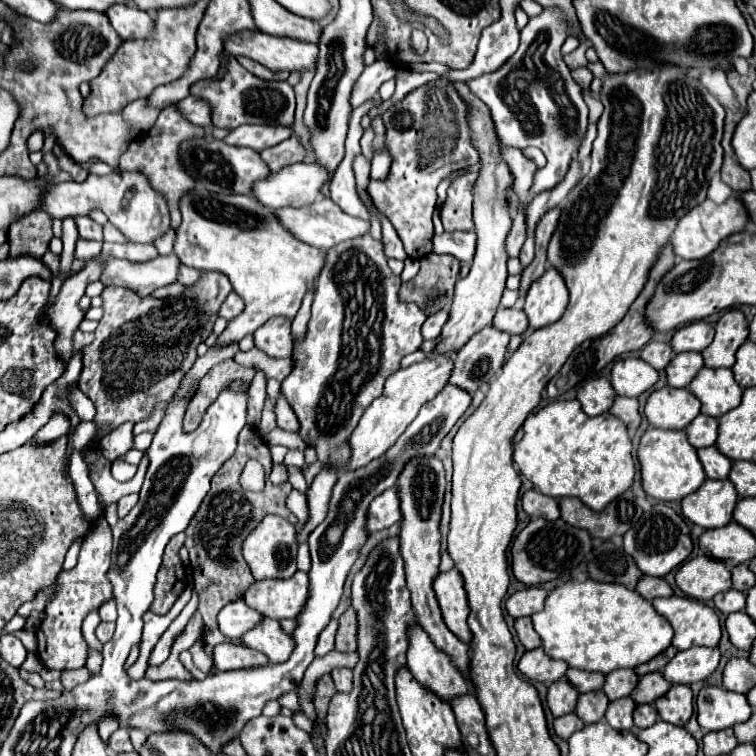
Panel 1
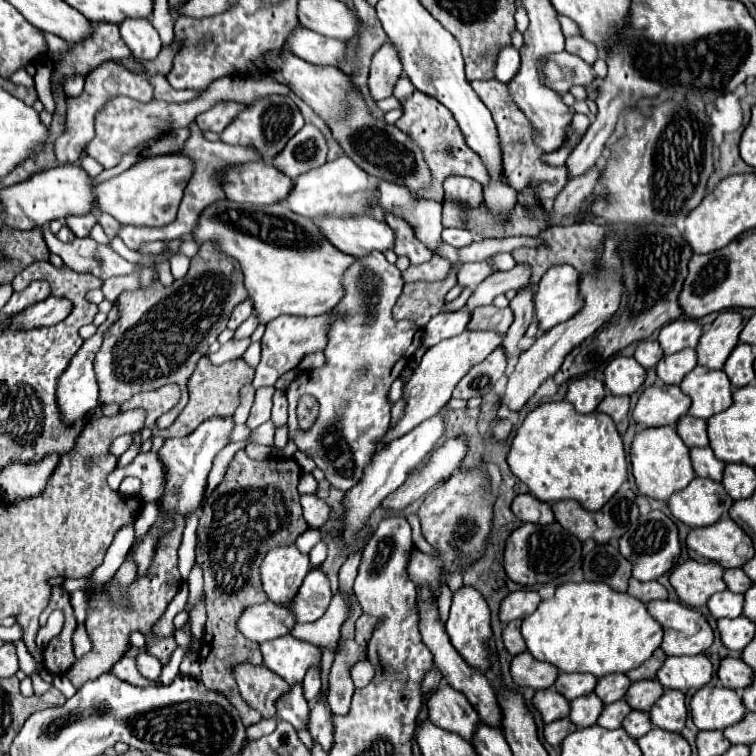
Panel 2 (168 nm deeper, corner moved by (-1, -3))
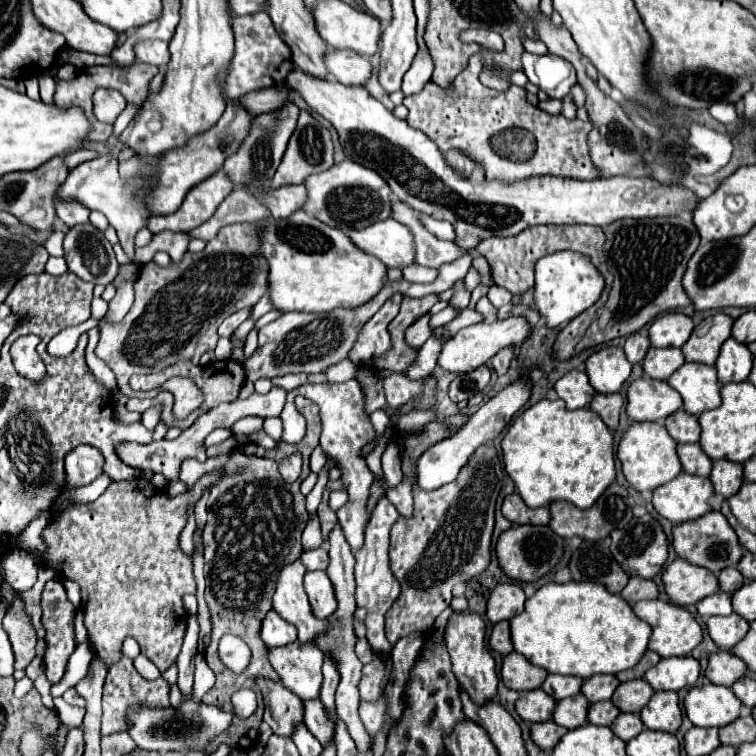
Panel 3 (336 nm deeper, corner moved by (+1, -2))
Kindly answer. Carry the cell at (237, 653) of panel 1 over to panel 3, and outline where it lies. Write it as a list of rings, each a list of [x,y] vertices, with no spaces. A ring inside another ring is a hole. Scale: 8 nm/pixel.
[[[257,678],[257,686],[261,688],[263,700],[265,700],[265,704],[267,704],[267,708],[265,708],[265,718],[263,718],[263,720],[273,728],[273,732],[275,732],[277,736],[287,736],[287,738],[291,738],[293,732],[295,732],[295,728],[305,724],[305,720],[303,720],[303,710],[305,710],[305,708],[303,708],[303,700],[297,698],[291,690],[287,690],[281,682],[269,682],[267,678]]]

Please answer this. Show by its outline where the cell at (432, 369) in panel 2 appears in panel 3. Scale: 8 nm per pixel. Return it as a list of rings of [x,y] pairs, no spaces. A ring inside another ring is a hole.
[[[505,318],[505,320],[495,320],[495,322],[479,322],[475,326],[463,328],[455,334],[455,338],[451,338],[441,354],[437,364],[447,370],[447,372],[469,372],[475,370],[479,366],[483,366],[485,362],[489,362],[499,350],[503,348],[513,348],[519,350],[531,336],[531,324],[525,318]]]

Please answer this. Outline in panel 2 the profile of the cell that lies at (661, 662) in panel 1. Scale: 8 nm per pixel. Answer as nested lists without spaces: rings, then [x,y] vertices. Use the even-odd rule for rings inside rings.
[[[657,649],[657,651],[651,655],[651,659],[647,659],[641,667],[631,669],[631,671],[627,673],[627,677],[629,677],[631,681],[655,679],[655,677],[657,677],[657,671],[659,671],[659,667],[663,665],[663,661],[665,661],[665,659],[667,659],[667,655],[663,653],[663,649]]]

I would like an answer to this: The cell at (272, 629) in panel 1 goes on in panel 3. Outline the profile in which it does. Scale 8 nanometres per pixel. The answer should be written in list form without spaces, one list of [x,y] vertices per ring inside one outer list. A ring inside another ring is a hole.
[[[291,642],[287,646],[271,648],[269,660],[275,672],[281,676],[281,682],[293,690],[301,700],[317,700],[323,674],[323,650],[319,646],[309,646],[303,642]]]

